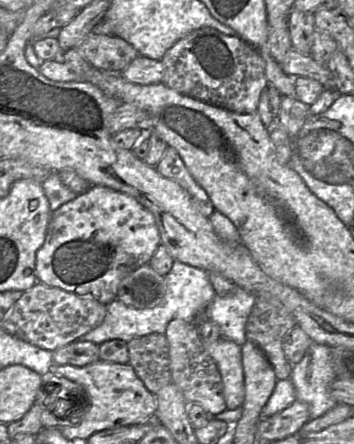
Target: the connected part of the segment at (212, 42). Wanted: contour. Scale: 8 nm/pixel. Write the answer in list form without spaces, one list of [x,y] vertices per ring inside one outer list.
[[[213,28],[196,29],[178,40],[161,59],[163,84],[215,106],[237,112],[257,111],[261,93],[269,82],[265,61],[259,50],[239,36],[225,35]]]

